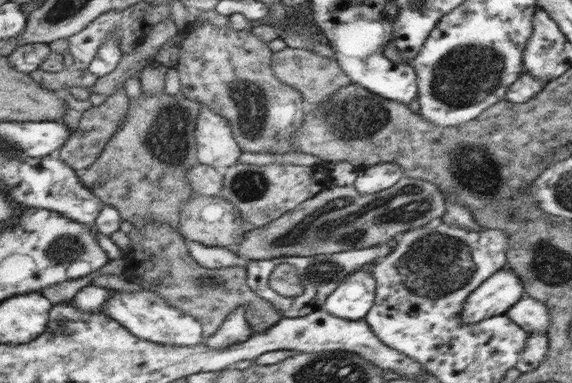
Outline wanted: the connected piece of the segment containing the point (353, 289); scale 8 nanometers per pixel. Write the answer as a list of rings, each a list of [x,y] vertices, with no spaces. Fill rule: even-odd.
[[[370,268],[355,270],[327,296],[325,311],[349,321],[364,319],[376,303],[376,284]]]

